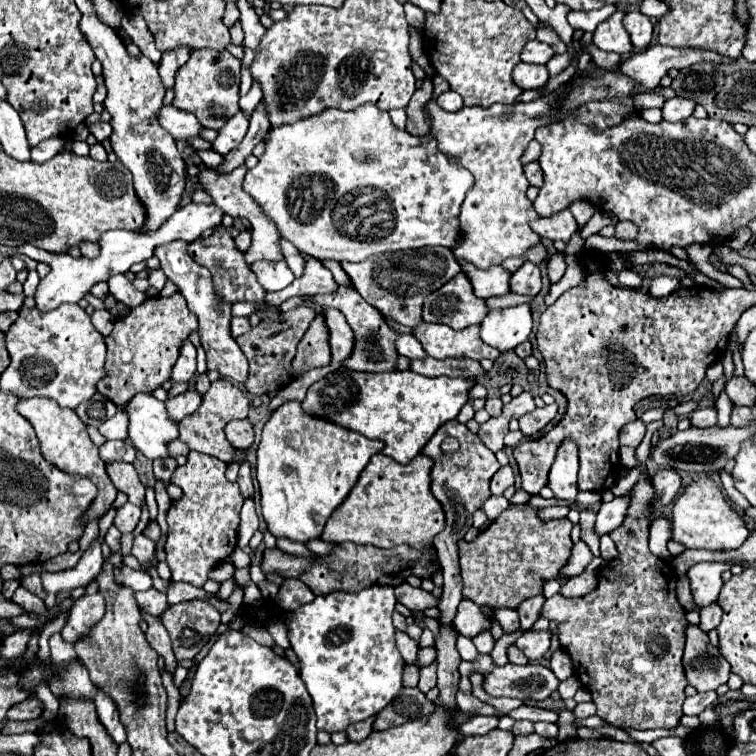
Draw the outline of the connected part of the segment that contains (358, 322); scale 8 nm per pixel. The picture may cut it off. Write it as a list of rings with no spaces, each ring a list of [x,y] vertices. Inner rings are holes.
[[[339,286],[339,292],[335,294],[323,294],[323,296],[313,296],[315,304],[317,306],[329,306],[329,308],[337,308],[345,318],[347,318],[347,324],[353,328],[355,332],[355,348],[353,348],[353,354],[351,358],[347,358],[343,364],[345,368],[351,368],[351,370],[359,370],[359,372],[393,372],[395,370],[395,360],[397,360],[397,350],[393,346],[393,340],[397,336],[397,332],[393,332],[387,324],[385,324],[385,318],[383,314],[373,308],[371,304],[367,304],[359,292],[351,290],[351,288],[345,288],[345,286]]]

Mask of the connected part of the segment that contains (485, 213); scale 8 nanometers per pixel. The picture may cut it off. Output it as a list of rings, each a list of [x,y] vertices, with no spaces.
[[[557,92],[527,104],[493,104],[487,110],[479,106],[465,106],[459,112],[447,112],[435,100],[429,102],[427,112],[433,120],[431,132],[435,134],[439,148],[445,154],[455,156],[475,178],[475,184],[471,192],[467,192],[461,208],[459,220],[465,240],[453,248],[455,258],[473,262],[477,268],[489,268],[493,264],[501,264],[505,258],[523,256],[541,240],[539,234],[529,228],[529,220],[537,220],[539,214],[527,198],[529,182],[523,174],[521,156],[533,140],[535,130],[553,122],[547,116],[539,116],[549,112],[553,96],[557,96]]]

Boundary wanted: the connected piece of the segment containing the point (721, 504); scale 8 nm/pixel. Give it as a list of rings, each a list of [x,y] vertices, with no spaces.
[[[699,478],[689,484],[683,494],[673,504],[673,540],[685,544],[687,548],[705,550],[733,550],[739,548],[749,536],[743,516],[727,504],[723,492],[711,478]]]

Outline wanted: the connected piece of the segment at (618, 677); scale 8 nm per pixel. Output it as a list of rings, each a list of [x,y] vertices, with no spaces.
[[[621,446],[619,462],[625,468],[641,468],[641,476],[631,490],[631,508],[627,508],[627,518],[619,528],[615,528],[609,536],[613,538],[619,556],[611,562],[617,562],[617,570],[607,566],[601,570],[599,586],[581,598],[563,598],[555,594],[545,600],[541,616],[555,622],[559,626],[559,642],[561,648],[571,656],[575,664],[575,673],[585,688],[589,689],[593,702],[597,706],[597,716],[615,728],[675,728],[679,718],[683,716],[681,704],[685,700],[687,678],[681,672],[681,656],[685,644],[685,628],[689,626],[685,618],[683,606],[675,596],[675,568],[669,560],[661,560],[649,552],[649,524],[651,524],[651,496],[655,496],[655,488],[651,488],[651,480],[647,478],[645,466],[635,456],[635,448]]]

